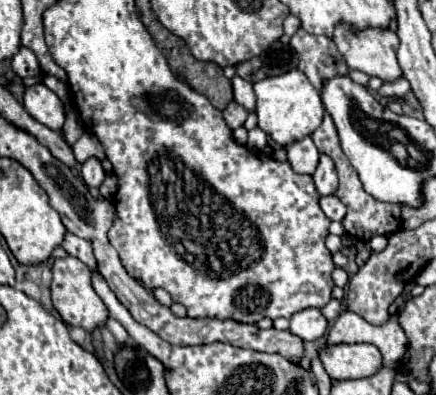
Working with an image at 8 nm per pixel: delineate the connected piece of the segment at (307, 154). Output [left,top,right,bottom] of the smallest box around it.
[286,136,320,176]

